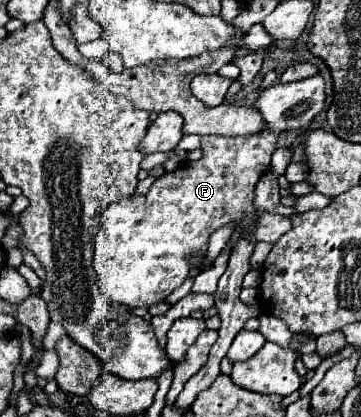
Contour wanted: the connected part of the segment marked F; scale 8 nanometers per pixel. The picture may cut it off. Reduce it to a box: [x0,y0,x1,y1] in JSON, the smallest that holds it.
[92,75,324,307]

